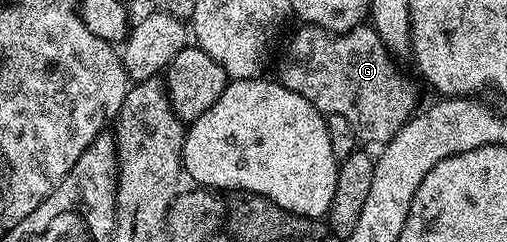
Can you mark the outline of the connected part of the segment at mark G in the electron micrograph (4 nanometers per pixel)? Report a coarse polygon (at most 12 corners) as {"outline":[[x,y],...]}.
{"outline":[[300,26],[278,80],[357,141],[383,146],[418,108],[371,26]]}

